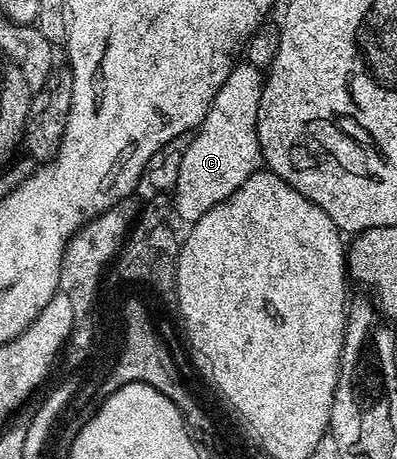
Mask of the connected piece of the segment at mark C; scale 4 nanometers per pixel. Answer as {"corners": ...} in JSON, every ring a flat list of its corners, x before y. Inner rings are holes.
{"corners":[[241,61,226,77,210,109,182,157,174,188,176,215,191,225,198,222,214,205,224,203,255,171,261,170,262,156,258,141,258,105,262,101,264,75,253,63]]}

